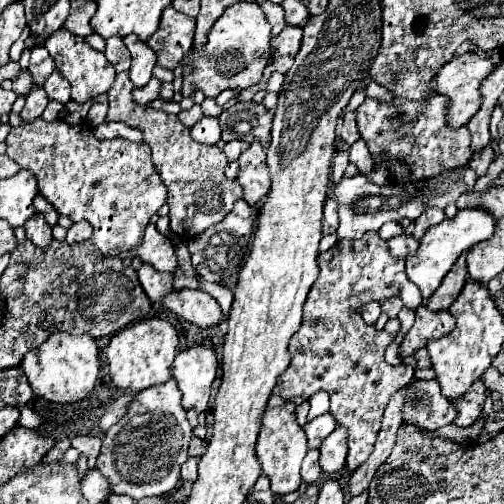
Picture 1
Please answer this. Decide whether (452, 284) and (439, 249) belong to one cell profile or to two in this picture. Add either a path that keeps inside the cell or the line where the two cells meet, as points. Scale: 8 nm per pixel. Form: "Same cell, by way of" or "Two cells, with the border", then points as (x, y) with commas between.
Two cells, with the border (425, 301), (428, 301), (428, 298), (438, 290), (446, 274), (449, 274), (451, 267), (466, 252)

